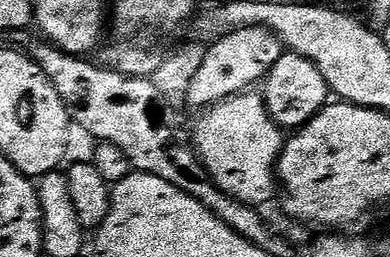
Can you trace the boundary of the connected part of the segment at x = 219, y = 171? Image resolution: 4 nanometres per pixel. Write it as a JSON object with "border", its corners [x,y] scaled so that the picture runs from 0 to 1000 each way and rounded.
{"border":[[[656,358],[605,366],[531,416],[515,444],[523,447],[503,475],[503,521],[497,506],[497,564],[554,728],[631,802],[674,805],[674,786],[692,782],[697,751],[710,751],[713,634],[733,549],[731,510],[687,444],[674,377]]]}

